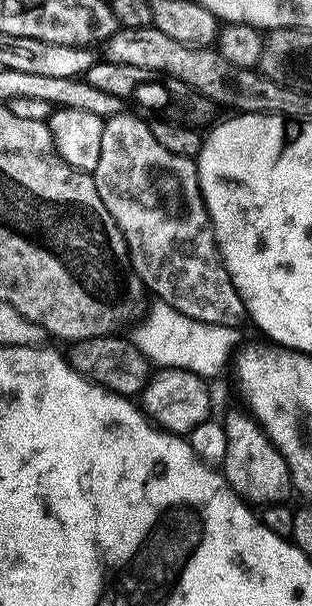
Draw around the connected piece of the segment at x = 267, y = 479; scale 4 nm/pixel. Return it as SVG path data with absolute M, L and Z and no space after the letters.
M243 410L240 411L232 411L228 416L223 416L222 419L226 429L226 457L222 464L224 479L234 489L234 493L253 508L265 509L287 504L288 498L294 495L294 488L292 486L292 475L288 472L288 466L282 457L282 453L278 453L278 449L269 441L268 434L252 418L251 414L245 413Z

